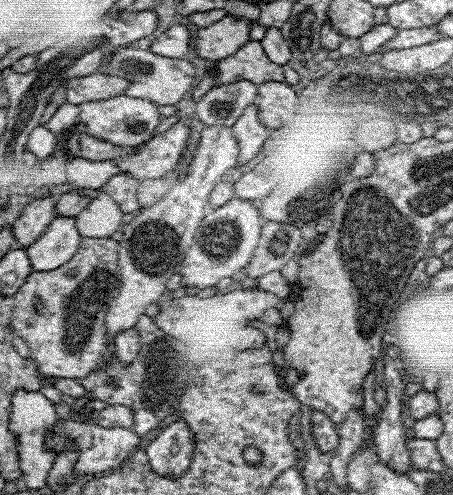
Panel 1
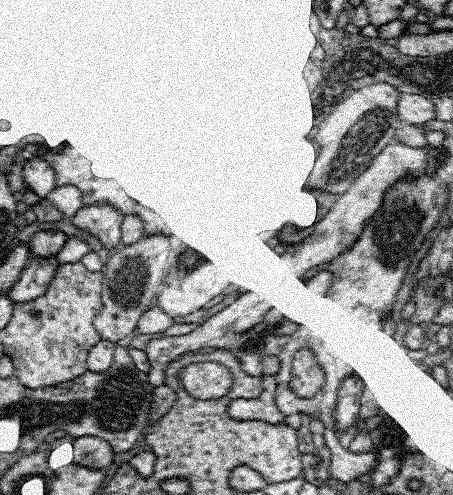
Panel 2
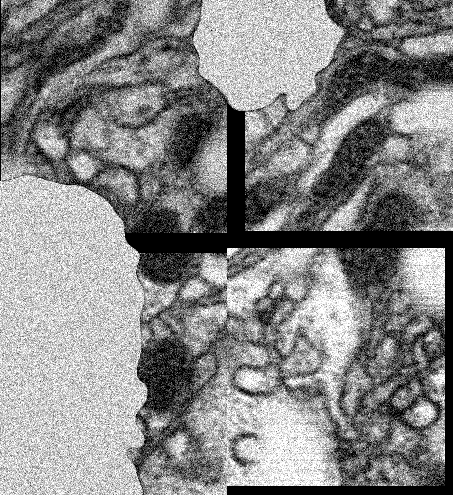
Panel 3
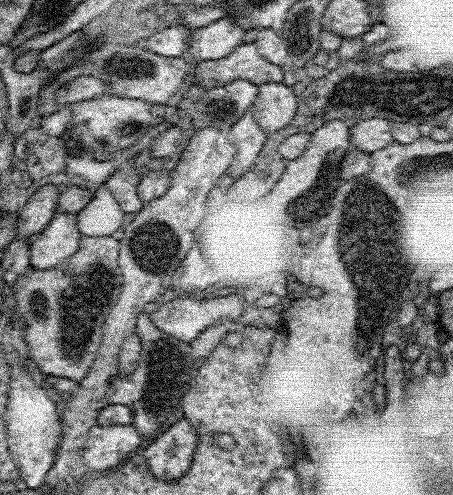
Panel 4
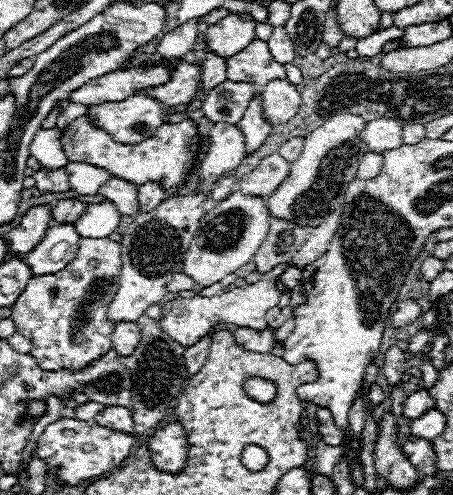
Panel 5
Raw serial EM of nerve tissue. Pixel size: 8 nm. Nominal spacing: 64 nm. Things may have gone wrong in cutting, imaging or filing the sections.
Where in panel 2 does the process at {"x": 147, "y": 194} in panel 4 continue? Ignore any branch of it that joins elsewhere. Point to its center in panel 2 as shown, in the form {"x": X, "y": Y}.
{"x": 132, "y": 230}

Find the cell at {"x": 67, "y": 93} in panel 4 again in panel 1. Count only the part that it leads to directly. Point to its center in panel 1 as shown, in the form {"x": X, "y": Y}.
{"x": 98, "y": 87}

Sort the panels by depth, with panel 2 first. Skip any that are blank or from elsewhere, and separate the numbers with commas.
2, 3, 5, 1, 4

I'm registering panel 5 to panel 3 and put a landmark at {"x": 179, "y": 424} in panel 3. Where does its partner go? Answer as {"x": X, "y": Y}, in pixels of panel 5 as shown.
{"x": 167, "y": 419}

